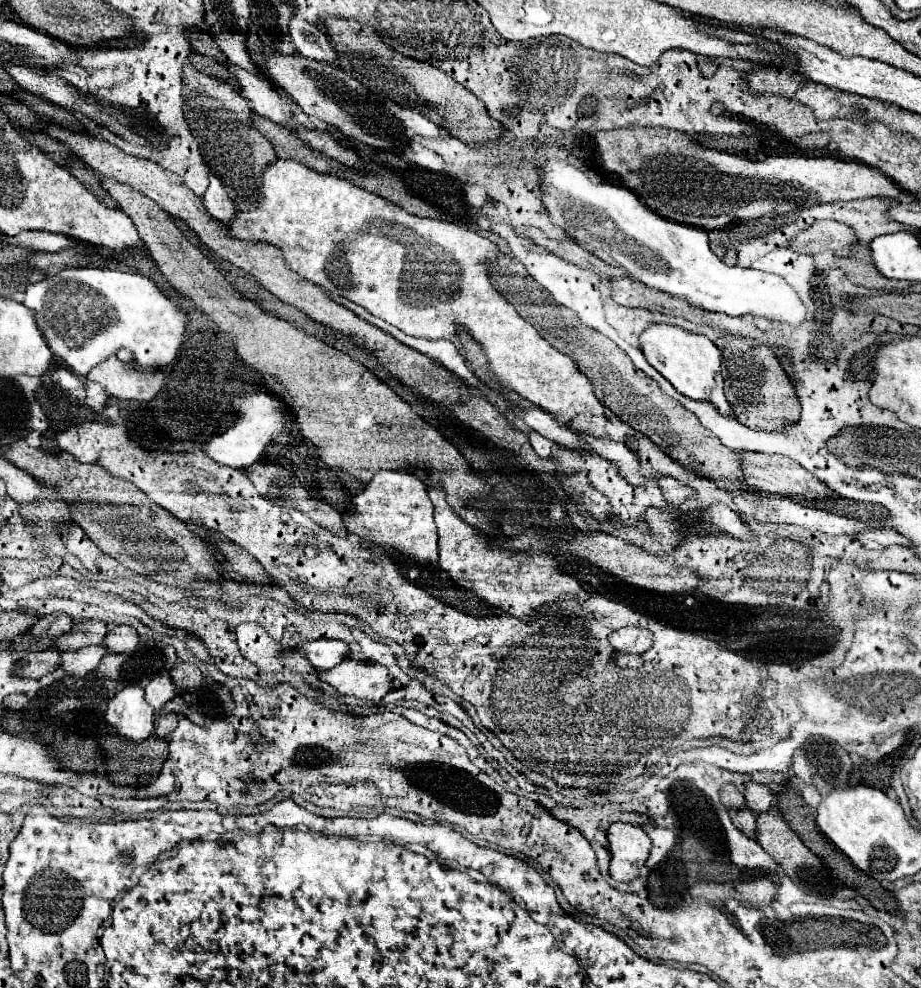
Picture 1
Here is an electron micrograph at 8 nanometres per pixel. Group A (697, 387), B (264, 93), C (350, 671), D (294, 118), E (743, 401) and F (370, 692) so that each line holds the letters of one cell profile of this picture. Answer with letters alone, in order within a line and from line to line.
A
B D
C F
E

